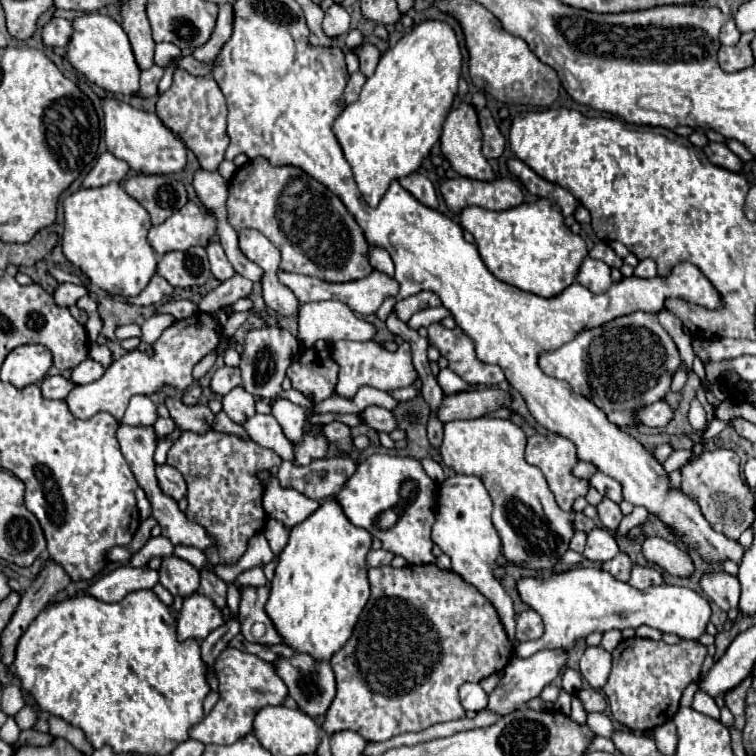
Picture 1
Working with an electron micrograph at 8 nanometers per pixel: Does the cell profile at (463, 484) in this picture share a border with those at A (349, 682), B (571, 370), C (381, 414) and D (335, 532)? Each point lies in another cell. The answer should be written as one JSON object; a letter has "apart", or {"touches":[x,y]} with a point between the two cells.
{"A":{"touches":[491,604]},"B":"apart","C":"apart","D":"apart"}

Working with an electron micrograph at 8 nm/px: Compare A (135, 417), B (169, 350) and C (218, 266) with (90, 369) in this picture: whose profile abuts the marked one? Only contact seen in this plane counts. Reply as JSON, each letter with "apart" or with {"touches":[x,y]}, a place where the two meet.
{"A":"apart","B":{"touches":[94,380]},"C":"apart"}

